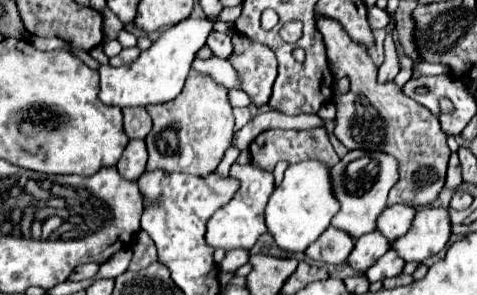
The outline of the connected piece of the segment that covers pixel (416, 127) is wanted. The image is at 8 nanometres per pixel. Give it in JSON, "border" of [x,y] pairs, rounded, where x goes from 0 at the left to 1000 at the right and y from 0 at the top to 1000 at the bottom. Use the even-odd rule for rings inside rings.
{"border":[[[665,58],[665,98],[677,119],[686,153],[686,200],[698,247],[723,247],[732,261],[732,308],[723,322],[702,322],[698,349],[706,363],[702,397],[702,464],[727,505],[765,505],[765,512],[807,512],[836,539],[836,614],[816,647],[811,695],[845,688],[862,702],[899,695],[916,675],[933,620],[933,580],[941,546],[941,498],[933,485],[933,451],[920,424],[920,397],[895,363],[878,356],[824,281],[790,275],[790,227],[778,207],[778,186],[765,159],[744,153],[727,125],[723,98],[706,71]]]}

